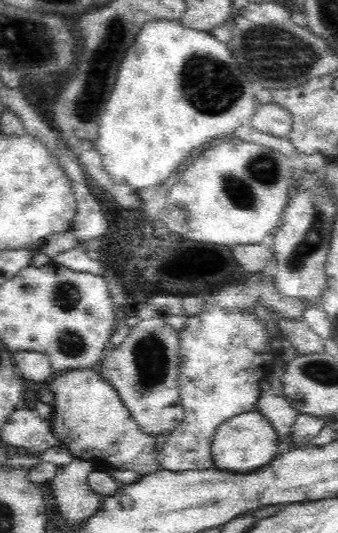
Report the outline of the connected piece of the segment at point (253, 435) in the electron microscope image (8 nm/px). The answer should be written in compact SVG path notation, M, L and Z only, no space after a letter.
M251 411L238 414L219 425L213 434L211 457L216 469L233 473L251 473L268 464L283 449L277 430L270 419L264 417L260 411Z

